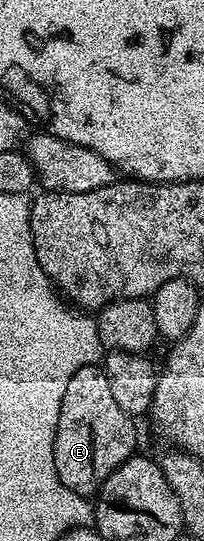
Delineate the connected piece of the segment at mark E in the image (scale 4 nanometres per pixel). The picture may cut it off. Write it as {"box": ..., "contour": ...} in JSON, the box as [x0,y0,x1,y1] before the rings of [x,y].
{"box":[54,366,138,498],"contour":[[[91,366],[84,370],[76,370],[72,374],[72,382],[68,382],[68,390],[64,390],[64,402],[60,406],[60,422],[56,426],[56,442],[54,443],[54,461],[56,474],[68,490],[90,498],[98,488],[125,460],[135,455],[138,444],[138,432],[134,429],[135,421],[112,398],[112,386],[108,386],[108,378],[101,367]]]}

